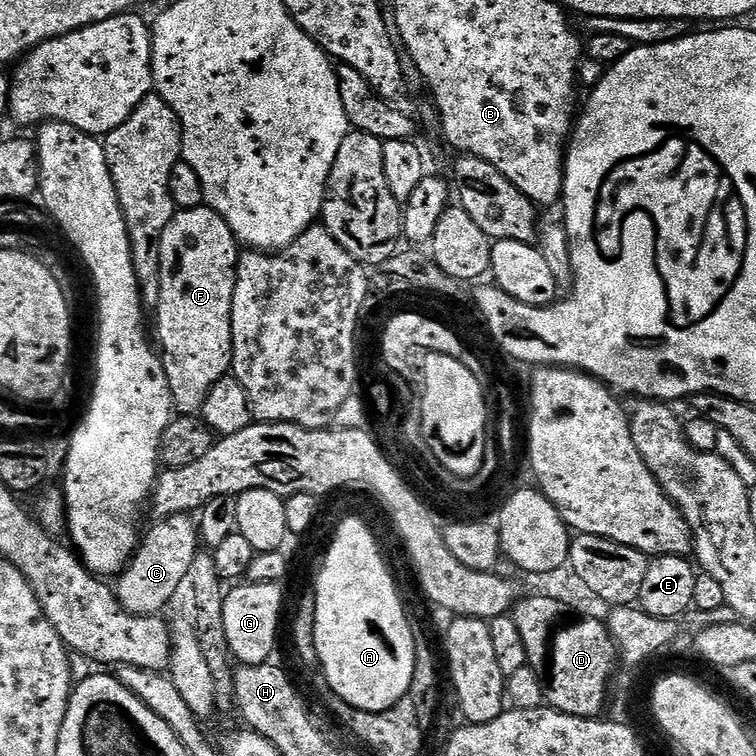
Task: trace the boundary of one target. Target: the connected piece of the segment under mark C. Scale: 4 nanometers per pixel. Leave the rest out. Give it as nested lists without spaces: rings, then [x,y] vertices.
[[[191,515],[159,519],[149,532],[147,529],[143,533],[135,556],[115,581],[114,591],[120,605],[130,614],[160,616],[164,612],[163,608],[175,598],[176,591],[185,587],[190,566],[201,548],[198,524]]]

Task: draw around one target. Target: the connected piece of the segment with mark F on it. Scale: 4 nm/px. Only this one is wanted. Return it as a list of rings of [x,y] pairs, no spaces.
[[[207,206],[177,211],[170,226],[166,226],[166,234],[162,234],[160,297],[154,305],[154,336],[162,353],[172,407],[179,415],[203,413],[206,394],[210,394],[214,382],[229,375],[232,307],[240,254],[232,227]]]

